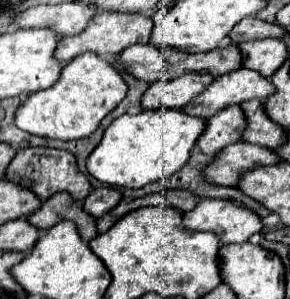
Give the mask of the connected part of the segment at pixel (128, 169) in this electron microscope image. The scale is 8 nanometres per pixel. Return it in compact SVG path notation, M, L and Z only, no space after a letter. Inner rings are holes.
M160 108L160 110L142 110L138 114L122 114L116 118L104 132L102 142L88 156L88 172L110 186L142 188L148 182L170 178L180 170L206 130L206 120L190 116L184 110Z

